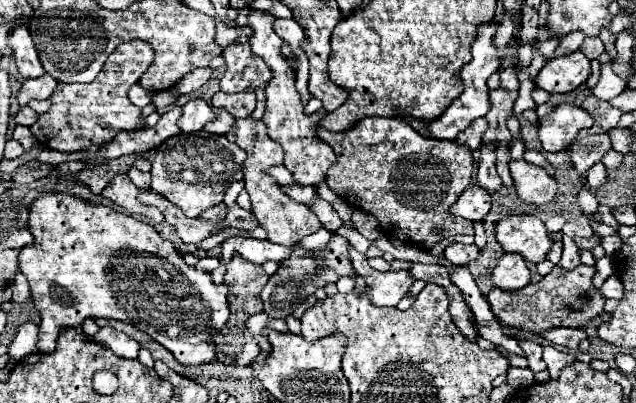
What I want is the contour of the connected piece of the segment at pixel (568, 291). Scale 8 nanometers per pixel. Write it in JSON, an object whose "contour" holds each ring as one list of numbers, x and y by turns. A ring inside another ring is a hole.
{"contour":[[583,264,577,266,575,270,563,270,555,266,551,274,543,276,539,282,531,282,523,290,507,292,507,290,493,288,489,292,489,304,493,314,501,322,523,332,543,334,545,330,559,328,559,326,585,328,591,322,591,318,597,318,603,312,603,306,605,306,605,298,591,282,593,274,595,274,595,268,583,266]]}

